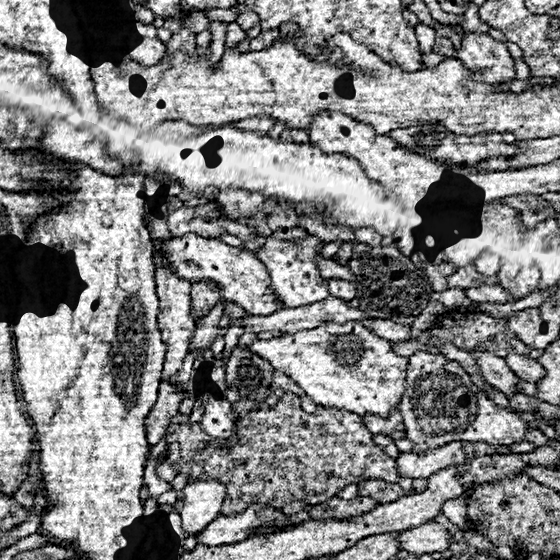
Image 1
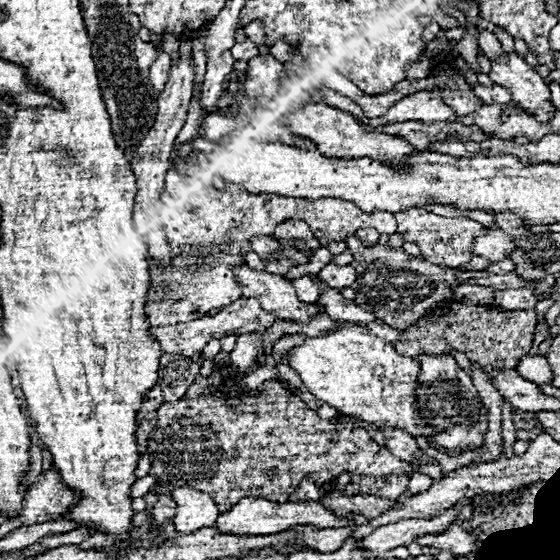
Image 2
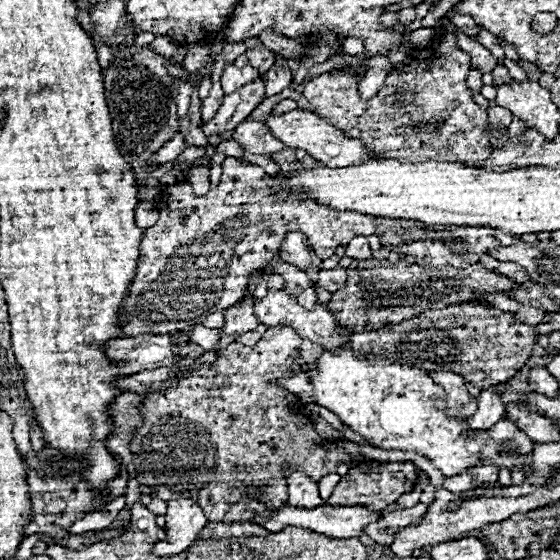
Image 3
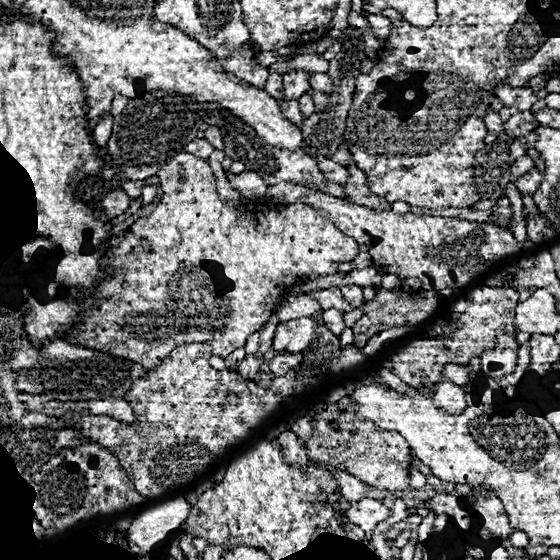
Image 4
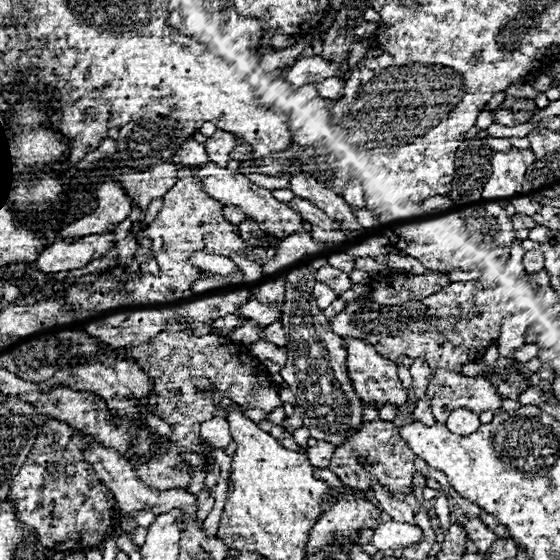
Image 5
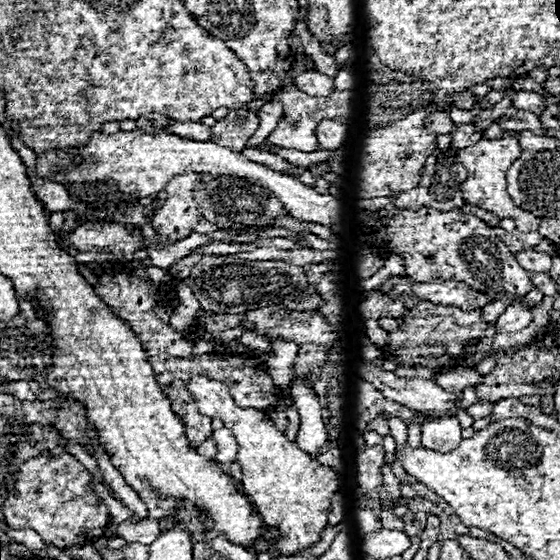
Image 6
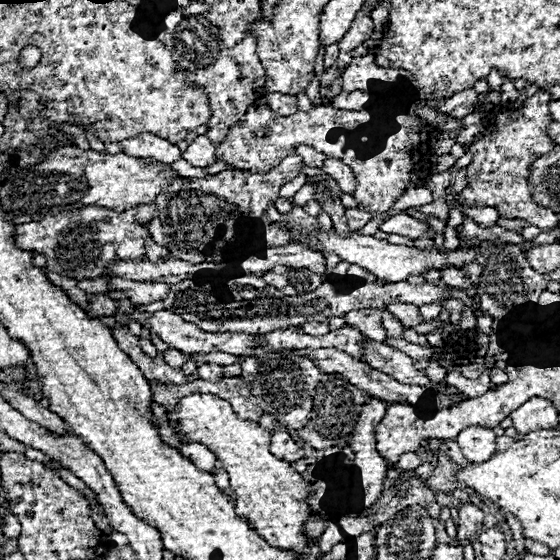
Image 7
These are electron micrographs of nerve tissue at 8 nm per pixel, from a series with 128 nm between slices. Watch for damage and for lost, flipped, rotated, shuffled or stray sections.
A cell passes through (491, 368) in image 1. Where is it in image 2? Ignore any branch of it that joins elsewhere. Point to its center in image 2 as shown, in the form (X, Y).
(526, 396)

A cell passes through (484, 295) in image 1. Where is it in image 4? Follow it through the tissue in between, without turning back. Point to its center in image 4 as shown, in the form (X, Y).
(538, 316)

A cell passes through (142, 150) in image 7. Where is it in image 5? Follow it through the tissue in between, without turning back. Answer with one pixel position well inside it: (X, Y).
(192, 153)

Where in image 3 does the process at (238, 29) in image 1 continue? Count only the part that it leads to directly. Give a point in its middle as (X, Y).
(261, 58)

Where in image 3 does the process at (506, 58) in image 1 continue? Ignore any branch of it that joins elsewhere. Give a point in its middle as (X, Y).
(529, 102)

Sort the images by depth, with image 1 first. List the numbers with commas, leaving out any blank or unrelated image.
1, 2, 3, 4, 5, 6, 7

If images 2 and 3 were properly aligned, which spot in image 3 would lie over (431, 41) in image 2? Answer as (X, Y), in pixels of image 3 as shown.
(427, 45)

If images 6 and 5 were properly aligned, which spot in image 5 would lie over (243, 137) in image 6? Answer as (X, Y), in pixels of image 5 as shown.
(227, 155)

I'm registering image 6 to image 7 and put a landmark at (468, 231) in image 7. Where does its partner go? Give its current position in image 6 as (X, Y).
(445, 227)

